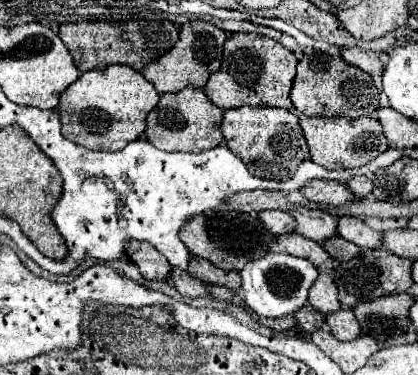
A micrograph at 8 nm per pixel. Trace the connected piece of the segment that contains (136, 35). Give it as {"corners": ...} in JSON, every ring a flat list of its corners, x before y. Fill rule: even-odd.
{"corners":[[168,19,160,21,80,21,70,25,60,25,60,39,66,43,74,57,76,67,86,73,92,69,106,69,108,65,122,63,136,71,142,71,148,63,160,59,178,41,178,27]]}

